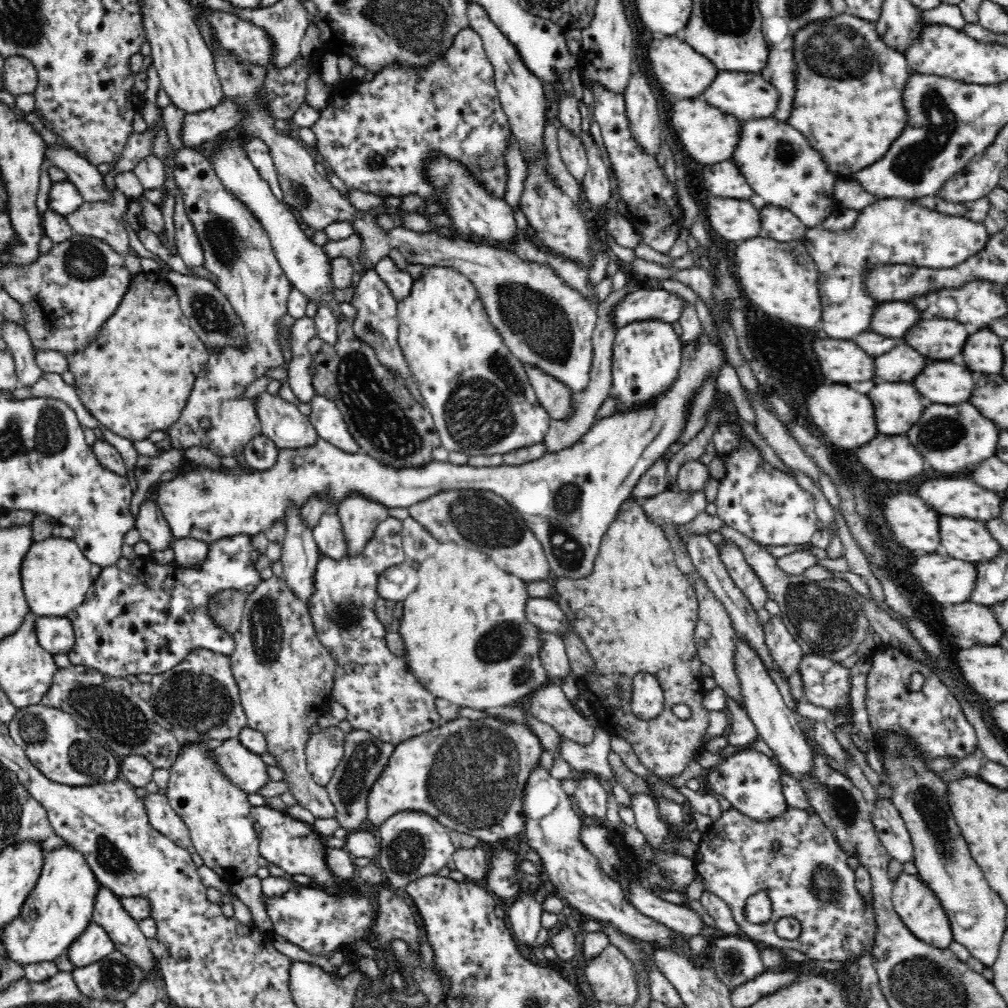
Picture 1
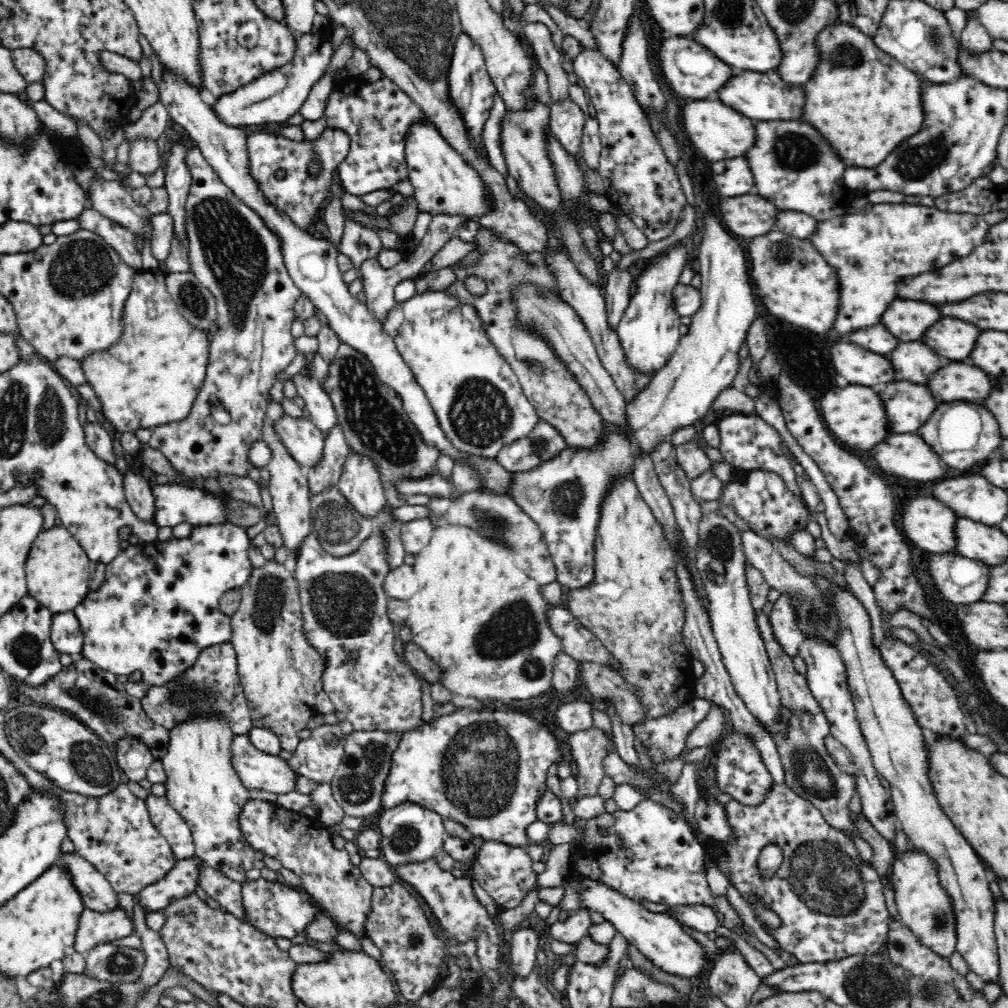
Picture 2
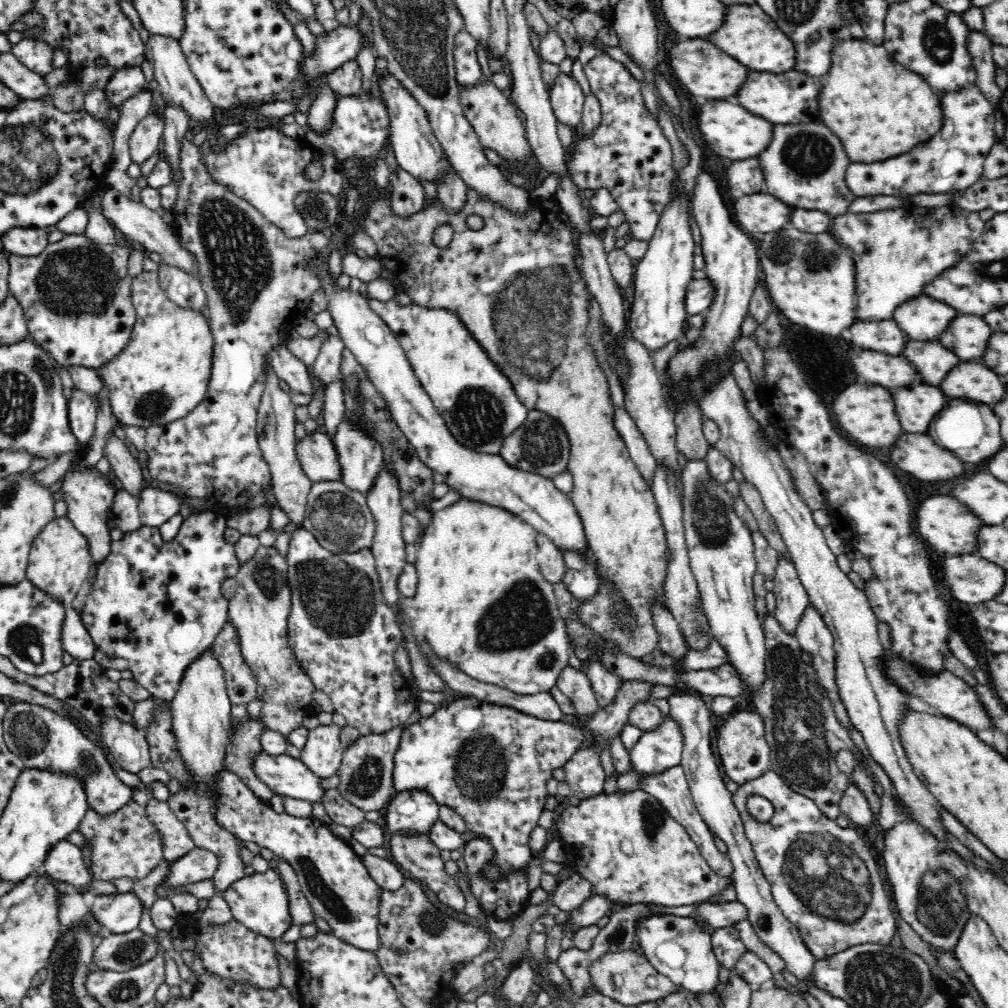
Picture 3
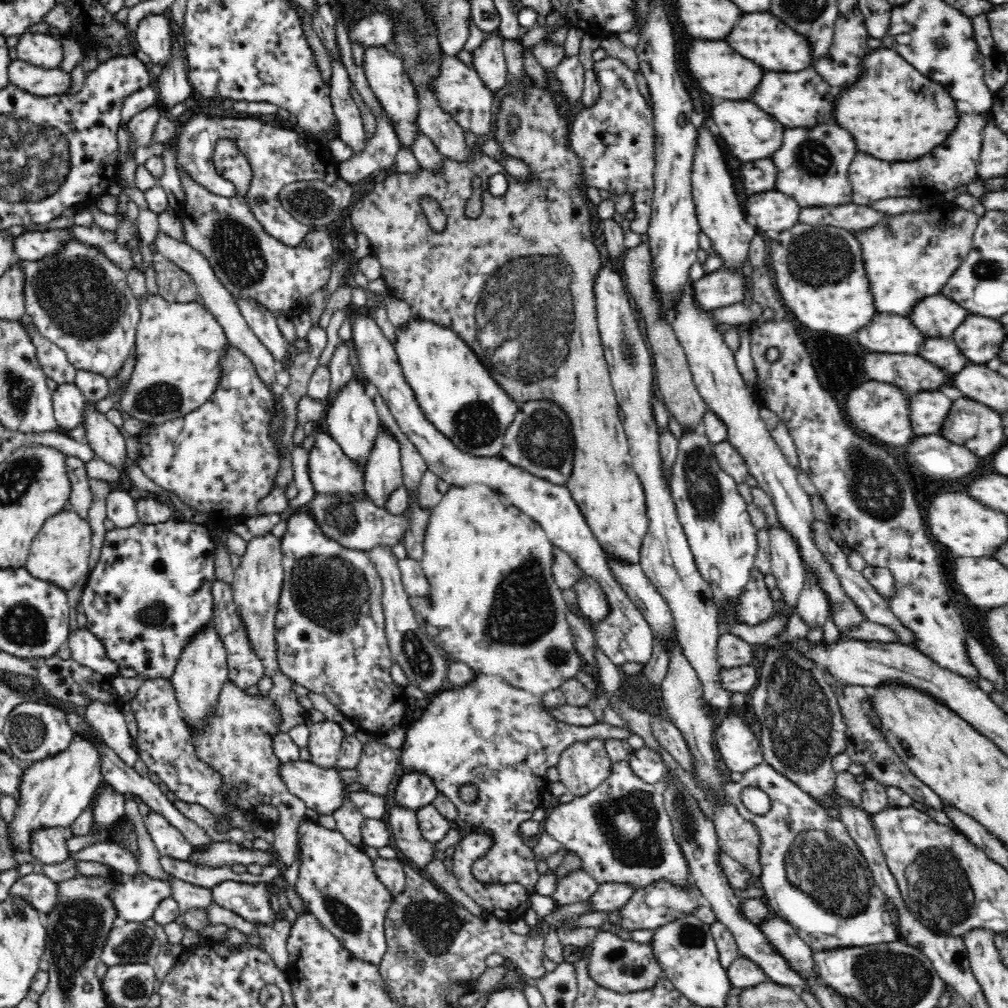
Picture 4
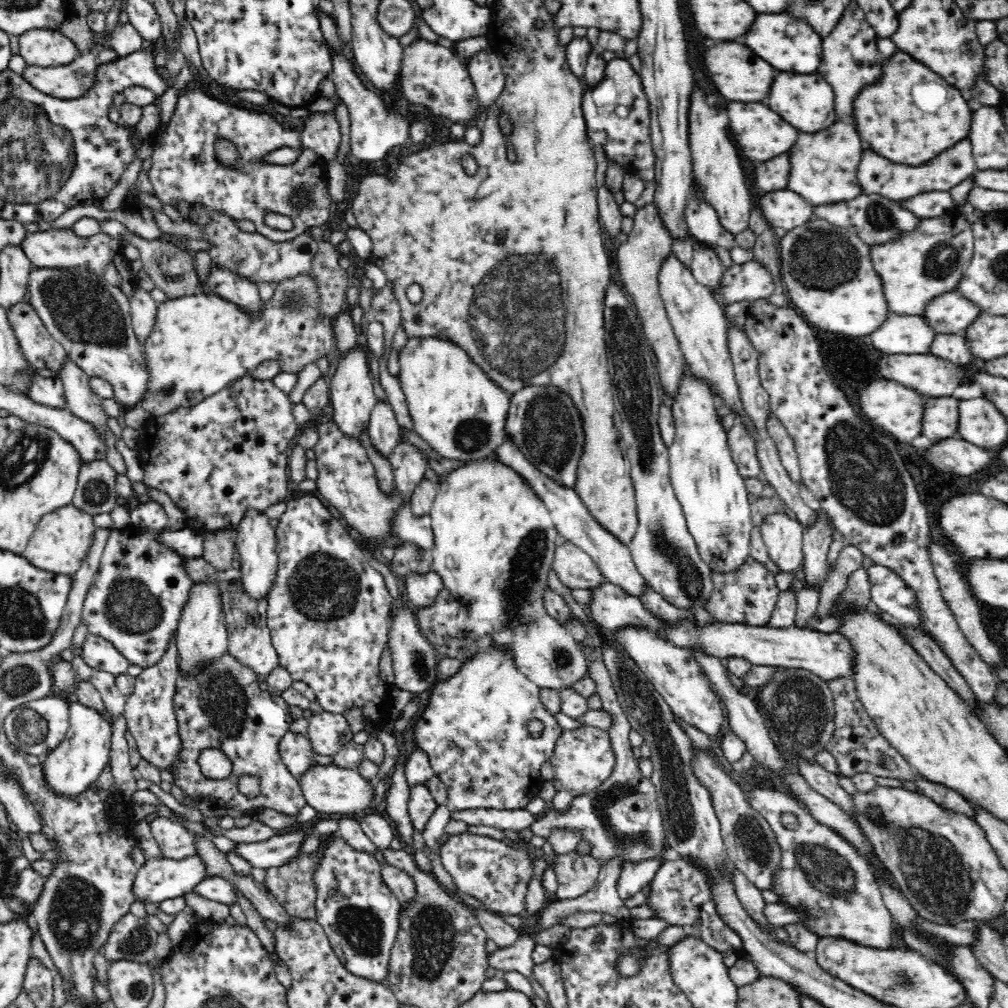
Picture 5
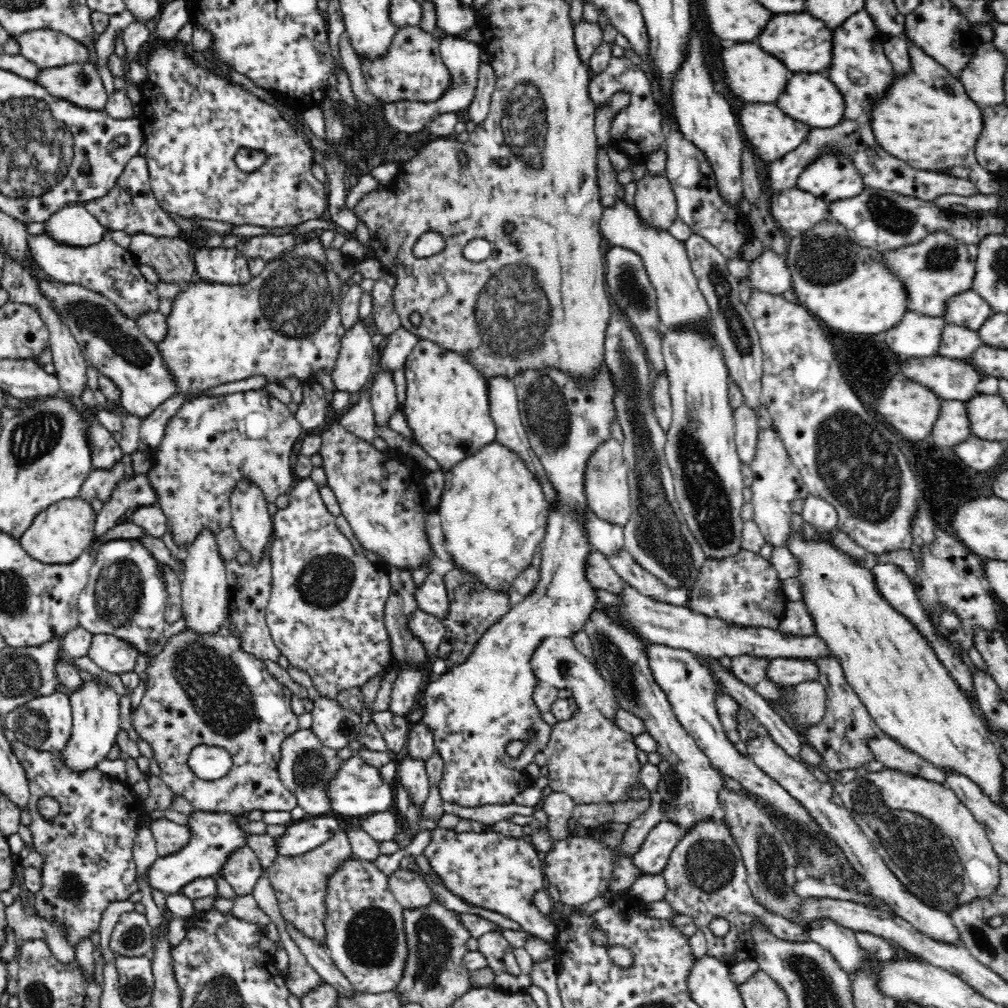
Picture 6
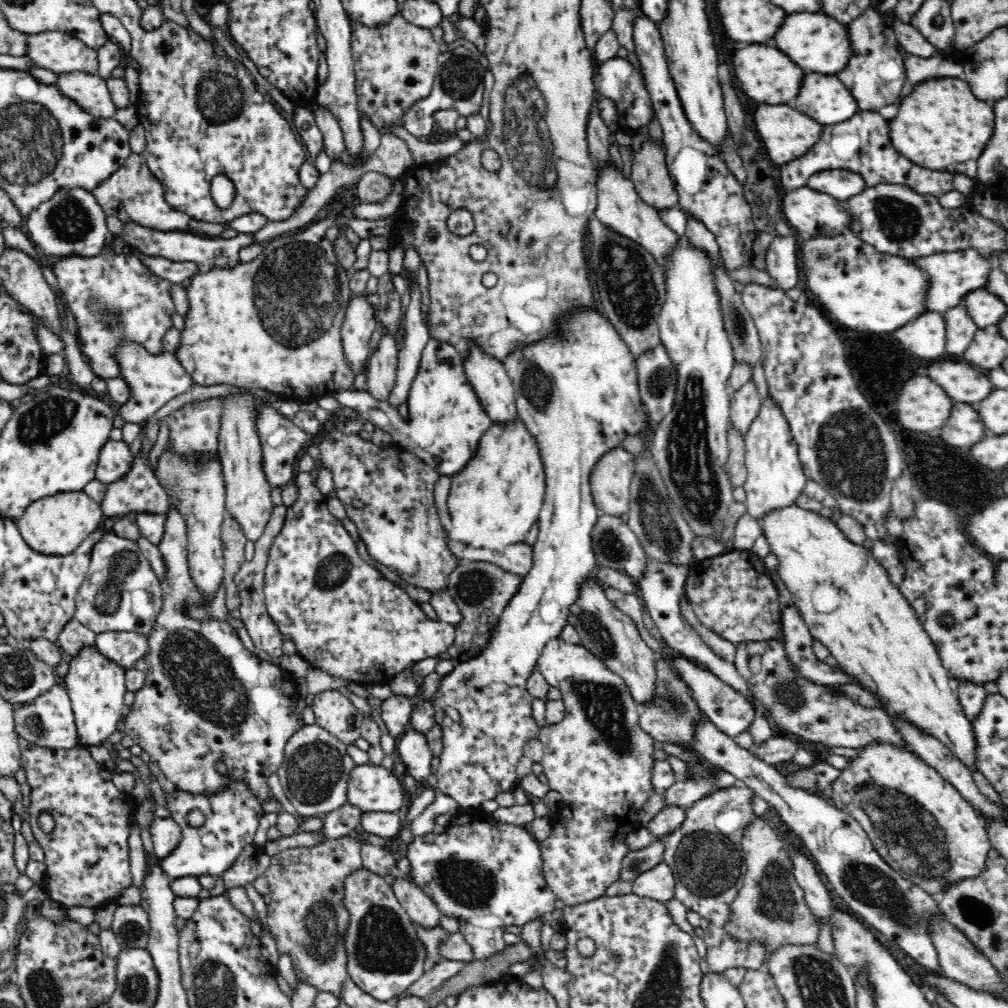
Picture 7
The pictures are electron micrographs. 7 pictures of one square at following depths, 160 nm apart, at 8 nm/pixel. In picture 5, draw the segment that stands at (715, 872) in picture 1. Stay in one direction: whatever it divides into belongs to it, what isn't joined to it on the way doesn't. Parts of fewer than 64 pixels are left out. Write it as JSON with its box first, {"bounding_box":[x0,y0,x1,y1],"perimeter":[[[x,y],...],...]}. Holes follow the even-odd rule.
{"bounding_box":[746,784,893,949],"perimeter":[[[754,784],[746,790],[750,805],[766,818],[770,827],[776,833],[776,839],[782,847],[782,869],[775,879],[775,890],[779,896],[779,902],[786,905],[796,905],[808,909],[810,920],[804,925],[814,931],[818,937],[824,935],[844,937],[867,947],[892,949],[893,916],[886,908],[882,898],[881,888],[874,873],[868,867],[867,862],[857,854],[856,849],[850,846],[846,840],[840,838],[833,830],[818,824],[808,815],[802,803],[796,801],[790,794],[784,794],[778,789],[767,784]],[[782,814],[794,814],[796,827],[786,828],[782,824]]]}

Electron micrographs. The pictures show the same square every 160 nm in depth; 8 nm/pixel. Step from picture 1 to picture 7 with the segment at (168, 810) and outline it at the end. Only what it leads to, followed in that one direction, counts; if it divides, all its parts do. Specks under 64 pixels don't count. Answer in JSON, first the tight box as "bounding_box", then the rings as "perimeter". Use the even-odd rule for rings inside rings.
{"bounding_box":[149,817,181,859],"perimeter":[[[154,817],[149,831],[157,857],[162,859],[172,854],[181,841],[181,826],[171,817]]]}

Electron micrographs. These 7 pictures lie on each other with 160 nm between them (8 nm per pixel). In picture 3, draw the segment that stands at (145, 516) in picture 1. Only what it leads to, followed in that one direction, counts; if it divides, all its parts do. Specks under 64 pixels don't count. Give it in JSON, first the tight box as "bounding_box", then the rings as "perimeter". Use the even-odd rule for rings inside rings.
{"bounding_box":[103,435,145,501],"perimeter":[[[114,435],[106,441],[103,454],[110,461],[111,474],[118,485],[138,501],[145,488],[145,467],[132,456],[124,441]]]}

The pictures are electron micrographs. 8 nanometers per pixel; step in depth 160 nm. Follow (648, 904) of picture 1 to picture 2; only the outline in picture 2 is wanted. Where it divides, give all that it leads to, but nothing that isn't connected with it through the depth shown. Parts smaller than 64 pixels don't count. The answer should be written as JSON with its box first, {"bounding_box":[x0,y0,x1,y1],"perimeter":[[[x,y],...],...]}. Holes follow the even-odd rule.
{"bounding_box":[666,904,722,932],"perimeter":[[[703,904],[668,906],[666,915],[677,920],[682,927],[690,927],[698,932],[712,932],[722,924],[722,917],[713,908]]]}

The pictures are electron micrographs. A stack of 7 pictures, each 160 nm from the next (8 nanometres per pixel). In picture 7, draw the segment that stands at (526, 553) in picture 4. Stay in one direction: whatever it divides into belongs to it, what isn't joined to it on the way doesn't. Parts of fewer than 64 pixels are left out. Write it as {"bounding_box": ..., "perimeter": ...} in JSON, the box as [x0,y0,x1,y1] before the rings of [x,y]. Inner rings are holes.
{"bounding_box":[447,414,663,906],"perimeter":[[[520,414],[511,421],[493,422],[483,432],[474,458],[458,475],[452,476],[447,507],[452,515],[452,540],[476,547],[499,549],[507,544],[524,541],[533,523],[537,523],[546,488],[546,473],[536,437],[530,433]],[[560,638],[549,640],[537,659],[536,667],[538,671],[544,675],[547,684],[559,690],[559,694],[561,694],[560,699],[565,706],[564,718],[559,723],[541,727],[539,734],[539,740],[544,746],[544,756],[542,756],[541,760],[542,767],[544,767],[543,773],[548,777],[550,790],[554,790],[560,795],[560,804],[558,804],[554,816],[550,817],[550,834],[548,834],[543,841],[539,841],[543,860],[542,875],[544,876],[547,886],[550,887],[550,890],[553,890],[556,899],[562,900],[565,905],[574,906],[604,896],[606,888],[612,883],[620,880],[623,868],[622,860],[624,860],[626,854],[631,851],[628,842],[626,842],[626,835],[641,827],[638,818],[640,818],[642,808],[644,808],[644,804],[650,800],[650,797],[654,795],[654,791],[658,791],[654,788],[655,785],[653,782],[654,766],[657,762],[656,758],[654,758],[654,752],[656,752],[656,750],[662,750],[663,744],[658,743],[650,733],[645,732],[645,730],[641,728],[639,723],[640,705],[634,701],[634,697],[632,697],[632,693],[630,693],[630,687],[626,685],[626,681],[622,679],[622,675],[612,671],[612,669],[604,663],[604,660],[590,652],[588,647],[585,647],[581,643],[570,644]]]}

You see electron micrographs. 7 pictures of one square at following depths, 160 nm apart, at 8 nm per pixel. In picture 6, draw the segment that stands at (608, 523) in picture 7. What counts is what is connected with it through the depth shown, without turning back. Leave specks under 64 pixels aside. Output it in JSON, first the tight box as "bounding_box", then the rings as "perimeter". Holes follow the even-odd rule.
{"bounding_box":[608,547,689,606],"perimeter":[[[626,547],[614,554],[608,554],[608,562],[627,584],[640,594],[650,596],[654,600],[664,601],[676,606],[687,606],[689,590],[685,586],[672,587],[651,572],[644,569]]]}

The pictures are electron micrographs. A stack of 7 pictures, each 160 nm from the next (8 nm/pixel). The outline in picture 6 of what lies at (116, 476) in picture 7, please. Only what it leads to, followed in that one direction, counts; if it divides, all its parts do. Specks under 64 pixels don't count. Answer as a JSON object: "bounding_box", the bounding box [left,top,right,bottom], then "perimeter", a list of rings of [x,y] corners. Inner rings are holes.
{"bounding_box":[85,411,123,470],"perimeter":[[[85,411],[90,419],[90,449],[92,449],[93,468],[98,470],[112,470],[114,464],[122,461],[123,452],[120,445],[108,429],[104,428],[92,415]]]}

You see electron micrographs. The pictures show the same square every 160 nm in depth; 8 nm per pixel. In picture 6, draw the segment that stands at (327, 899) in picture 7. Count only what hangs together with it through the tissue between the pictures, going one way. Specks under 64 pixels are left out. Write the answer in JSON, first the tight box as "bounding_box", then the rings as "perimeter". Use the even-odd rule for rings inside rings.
{"bounding_box":[266,830,353,947],"perimeter":[[[346,830],[336,832],[328,842],[305,853],[296,855],[279,854],[266,870],[266,877],[274,887],[278,899],[279,912],[283,922],[295,928],[301,936],[326,947],[326,918],[328,918],[328,885],[331,877],[338,872],[346,860],[353,858],[350,839]]]}

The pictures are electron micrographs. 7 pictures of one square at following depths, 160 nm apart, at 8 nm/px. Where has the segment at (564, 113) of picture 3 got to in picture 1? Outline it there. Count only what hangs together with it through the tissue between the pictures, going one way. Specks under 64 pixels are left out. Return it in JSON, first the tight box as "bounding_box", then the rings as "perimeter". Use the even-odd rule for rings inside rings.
{"bounding_box":[558,126,589,184],"perimeter":[[[564,126],[558,129],[558,142],[561,159],[572,176],[581,184],[589,169],[587,152],[584,149],[586,146]]]}

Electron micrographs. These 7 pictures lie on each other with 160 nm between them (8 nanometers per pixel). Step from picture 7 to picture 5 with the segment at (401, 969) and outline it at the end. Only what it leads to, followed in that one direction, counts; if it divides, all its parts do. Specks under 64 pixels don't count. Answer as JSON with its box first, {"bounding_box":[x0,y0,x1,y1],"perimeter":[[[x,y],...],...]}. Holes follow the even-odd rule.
{"bounding_box":[315,838,401,984],"perimeter":[[[343,838],[319,846],[321,868],[315,875],[317,922],[326,933],[331,952],[350,974],[383,984],[390,976],[392,948],[398,936],[401,902],[387,887],[378,860],[358,852]]]}

